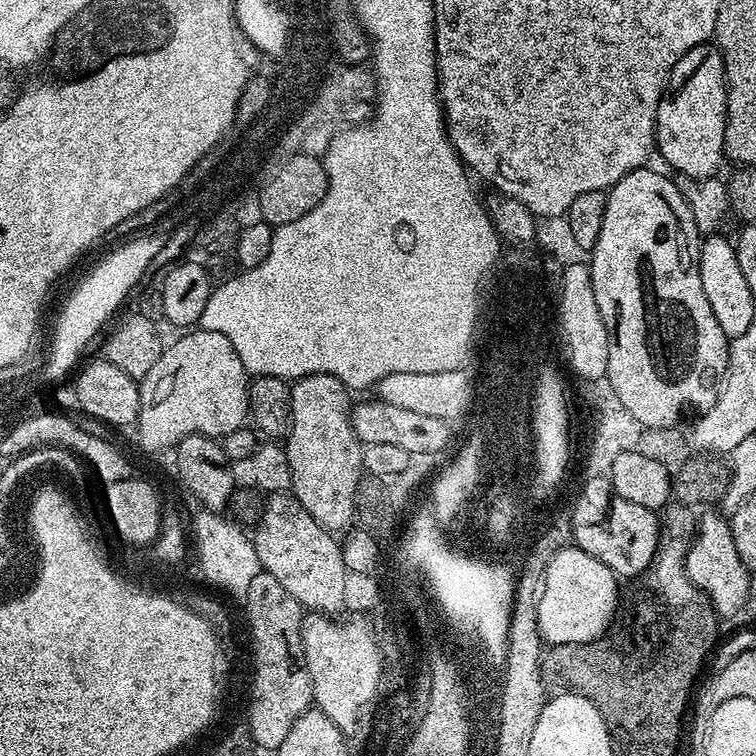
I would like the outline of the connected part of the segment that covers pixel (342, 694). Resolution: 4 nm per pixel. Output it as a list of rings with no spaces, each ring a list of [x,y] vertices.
[[[309,611],[300,627],[300,647],[304,649],[304,666],[310,674],[315,707],[342,734],[363,735],[380,680],[380,666],[367,628],[362,623],[338,628],[331,615]]]

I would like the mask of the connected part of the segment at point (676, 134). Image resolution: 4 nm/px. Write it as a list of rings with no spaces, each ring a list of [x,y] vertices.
[[[709,42],[694,46],[674,66],[664,97],[660,100],[656,115],[655,151],[673,168],[673,173],[689,176],[692,180],[710,178],[719,173],[720,163],[725,163],[724,131],[728,121],[728,85],[724,79],[724,59],[715,43]]]

